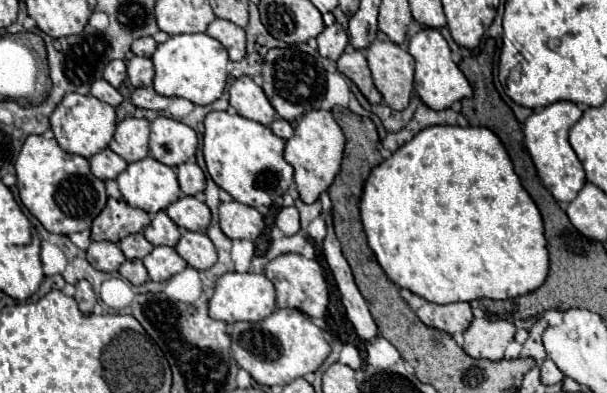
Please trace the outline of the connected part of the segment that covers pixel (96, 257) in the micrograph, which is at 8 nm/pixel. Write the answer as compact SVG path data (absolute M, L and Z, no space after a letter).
M91 243L91 247L87 249L87 261L97 271L111 273L119 269L119 265L125 261L125 255L115 243Z

